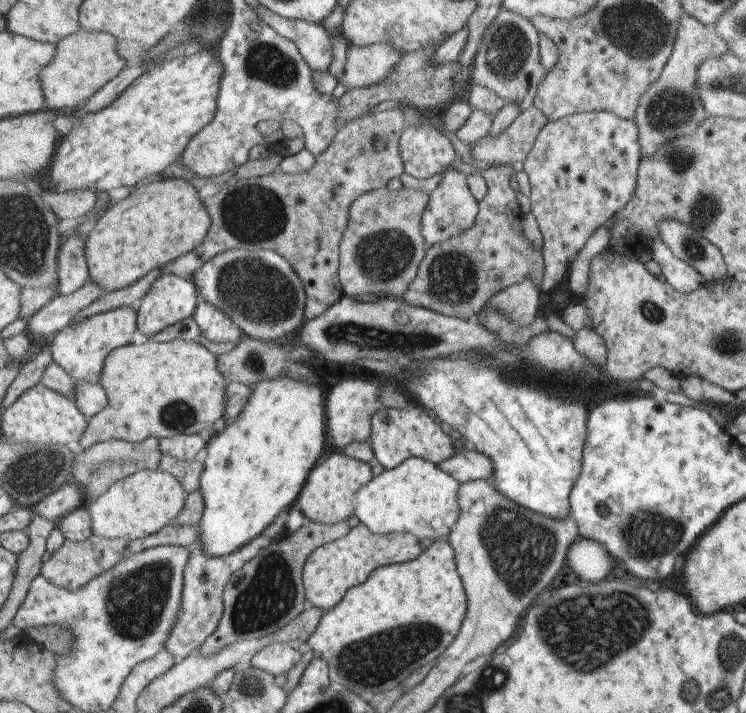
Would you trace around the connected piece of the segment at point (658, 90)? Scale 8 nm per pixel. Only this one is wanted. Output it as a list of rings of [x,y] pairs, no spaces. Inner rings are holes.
[[[687,14],[679,16],[671,56],[665,62],[665,68],[657,82],[653,82],[651,88],[647,88],[647,92],[641,96],[641,102],[633,118],[639,130],[639,146],[643,156],[649,158],[655,152],[655,148],[671,136],[675,138],[679,134],[693,132],[701,118],[707,116],[701,104],[697,104],[697,68],[703,64],[705,56],[711,56],[711,60],[725,56],[725,48],[727,42],[717,38],[713,26],[705,26]]]

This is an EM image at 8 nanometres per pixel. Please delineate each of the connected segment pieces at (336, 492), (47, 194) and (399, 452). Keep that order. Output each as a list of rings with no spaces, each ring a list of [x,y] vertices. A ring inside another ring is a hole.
[[[333,452],[309,476],[309,482],[305,484],[305,490],[297,500],[297,508],[307,522],[317,522],[317,524],[347,522],[353,514],[357,514],[357,496],[371,480],[373,472],[369,462],[355,460],[343,452]]]
[[[43,190],[41,194],[51,204],[51,208],[57,212],[59,218],[85,216],[97,204],[97,192],[93,192],[93,190],[69,192],[69,194],[61,194],[61,192],[53,192],[53,190]]]
[[[381,408],[377,416],[373,416],[373,434],[369,442],[375,448],[377,462],[385,470],[393,470],[399,464],[405,464],[409,458],[425,458],[441,464],[453,456],[451,436],[431,418],[431,414],[423,412],[421,408]]]

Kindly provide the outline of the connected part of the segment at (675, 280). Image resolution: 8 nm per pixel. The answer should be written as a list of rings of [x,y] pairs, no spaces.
[[[655,240],[651,246],[651,256],[653,260],[661,266],[661,274],[667,280],[667,284],[683,294],[695,292],[703,284],[703,276],[695,272],[685,260],[677,258],[665,244],[663,240]]]

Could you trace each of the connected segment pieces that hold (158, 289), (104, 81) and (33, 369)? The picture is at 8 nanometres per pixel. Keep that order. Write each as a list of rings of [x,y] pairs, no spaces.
[[[161,276],[153,288],[149,290],[149,294],[143,298],[143,306],[137,314],[137,324],[139,324],[139,332],[151,340],[157,334],[161,334],[165,328],[175,326],[183,320],[189,320],[195,316],[197,308],[201,304],[201,294],[197,292],[197,284],[193,280],[181,278],[181,276]]]
[[[81,28],[79,32],[67,36],[57,44],[57,56],[43,68],[39,76],[49,110],[59,114],[77,112],[101,88],[115,80],[123,72],[123,68],[127,68],[127,60],[119,56],[119,42],[115,36],[107,32],[87,32]]]
[[[49,340],[49,344],[39,350],[39,354],[35,356],[35,360],[31,360],[27,364],[21,364],[21,370],[19,370],[19,374],[17,374],[15,382],[11,384],[9,394],[5,398],[5,408],[9,408],[11,404],[15,404],[25,392],[29,392],[35,386],[43,384],[47,368],[53,366],[53,364],[57,364],[55,362],[55,354],[53,354],[53,344],[55,342]]]

